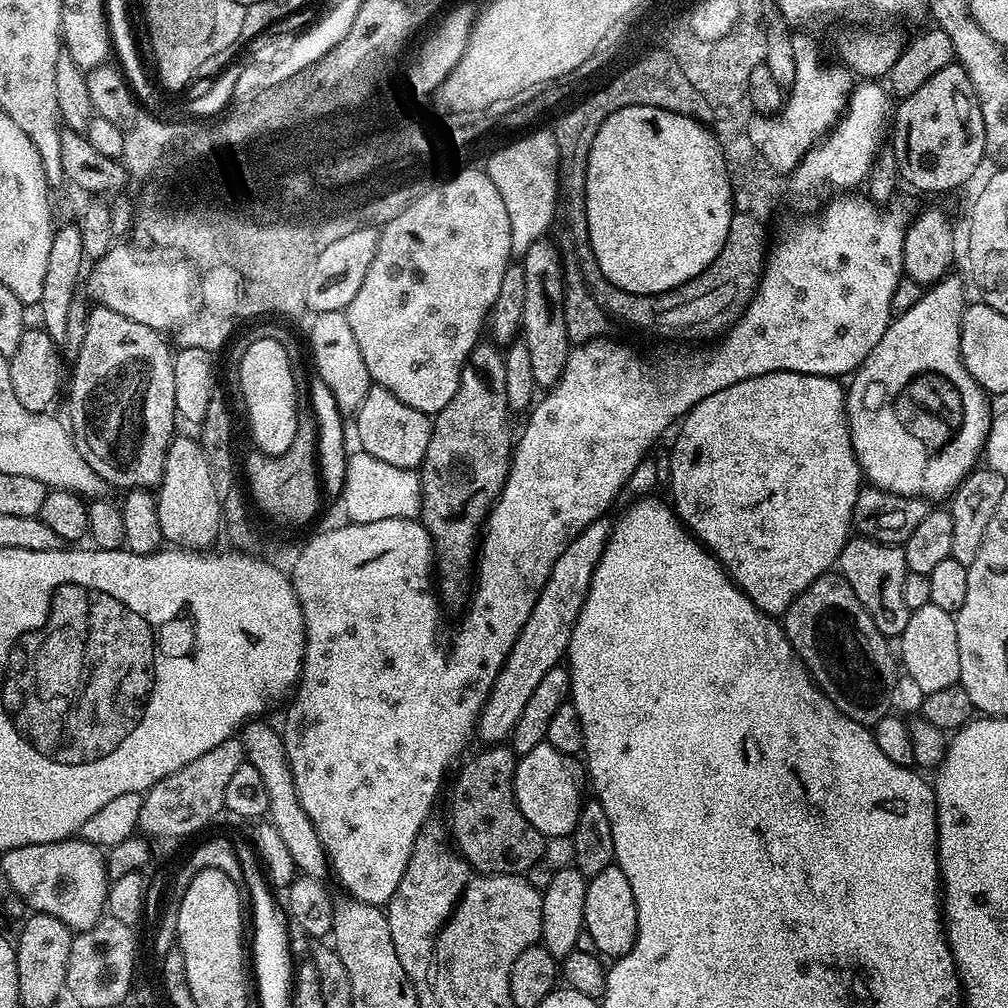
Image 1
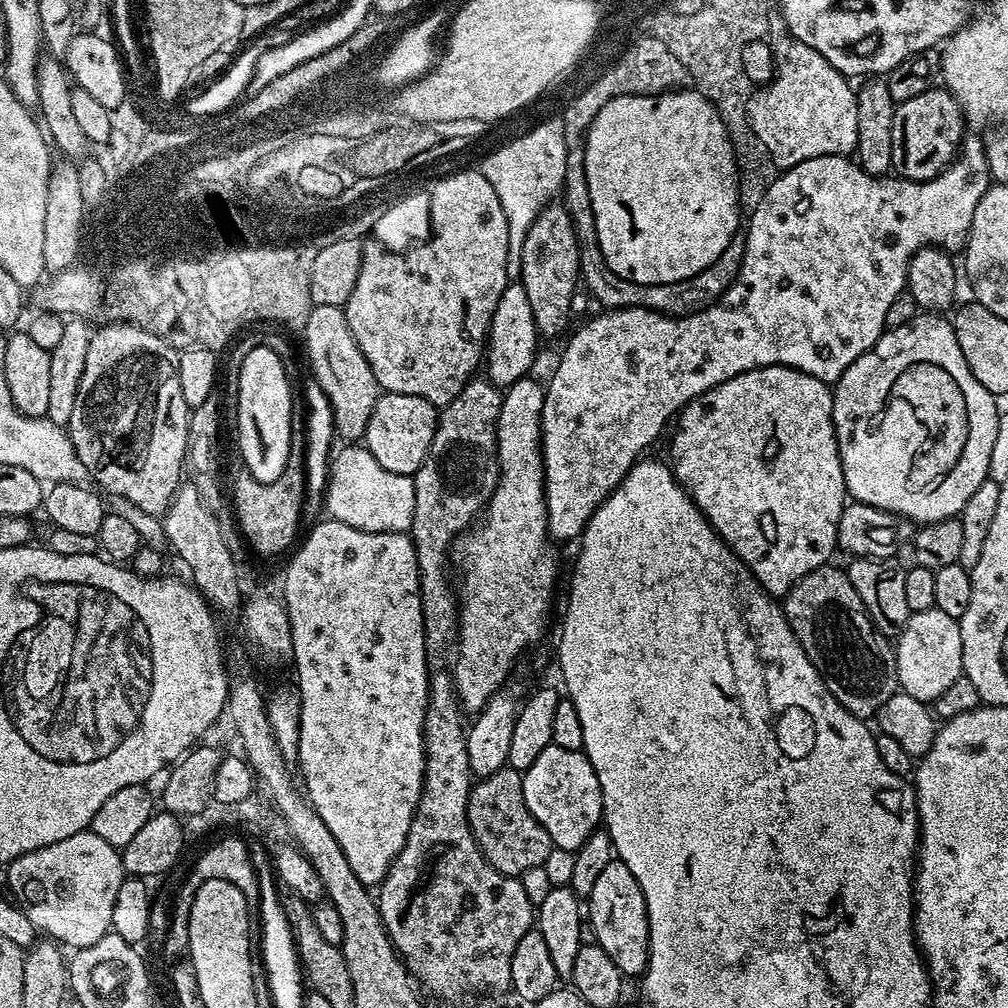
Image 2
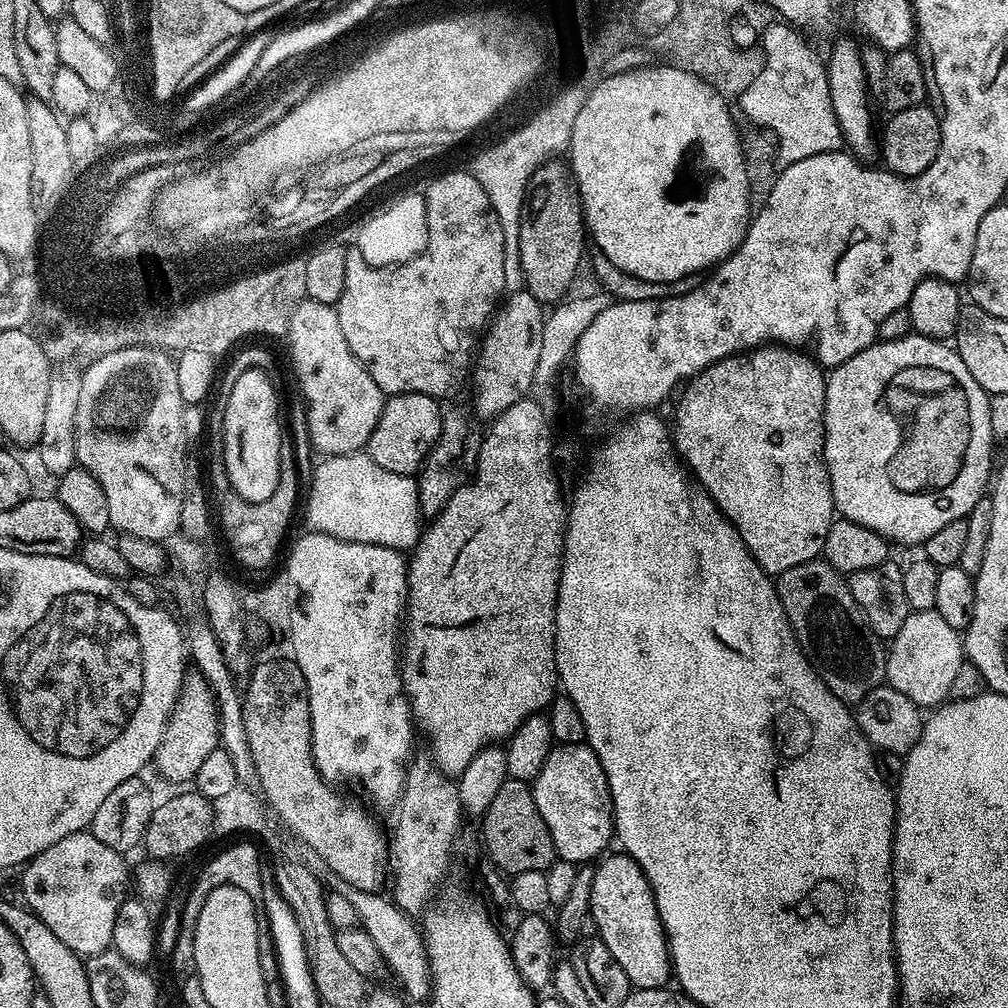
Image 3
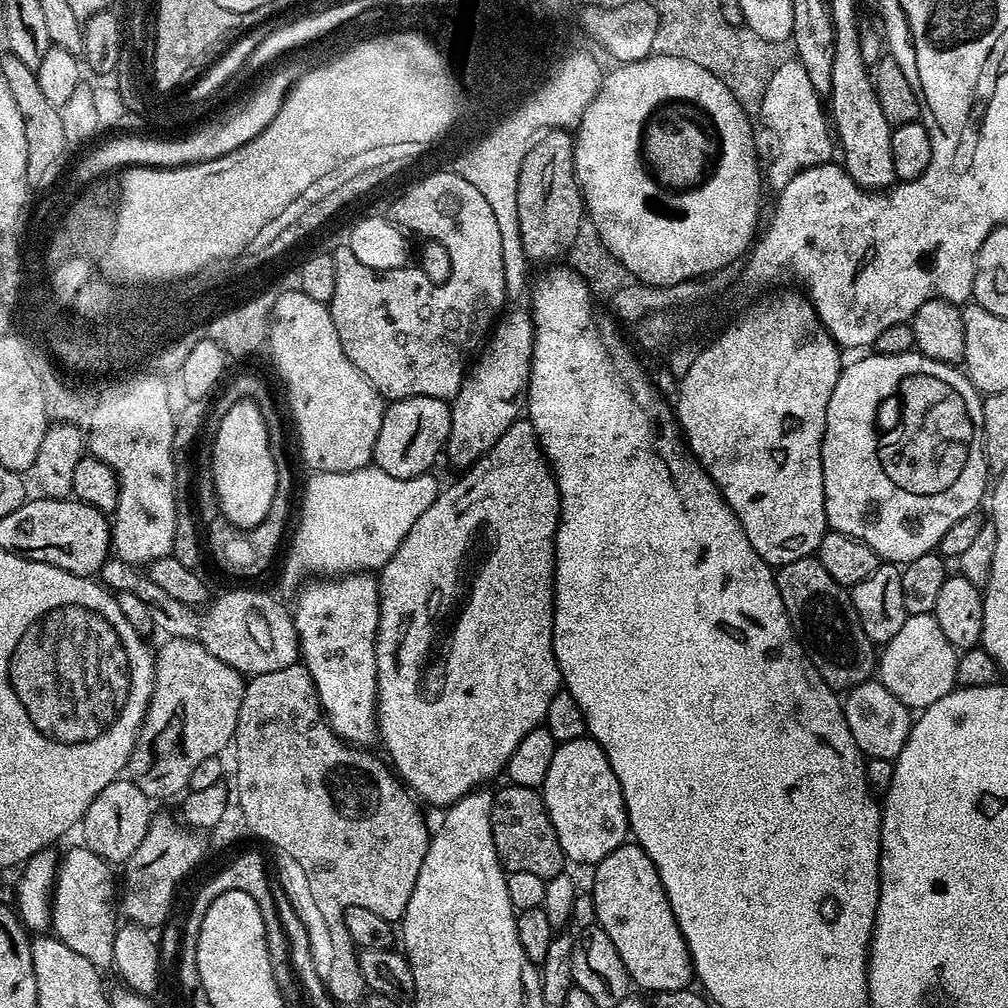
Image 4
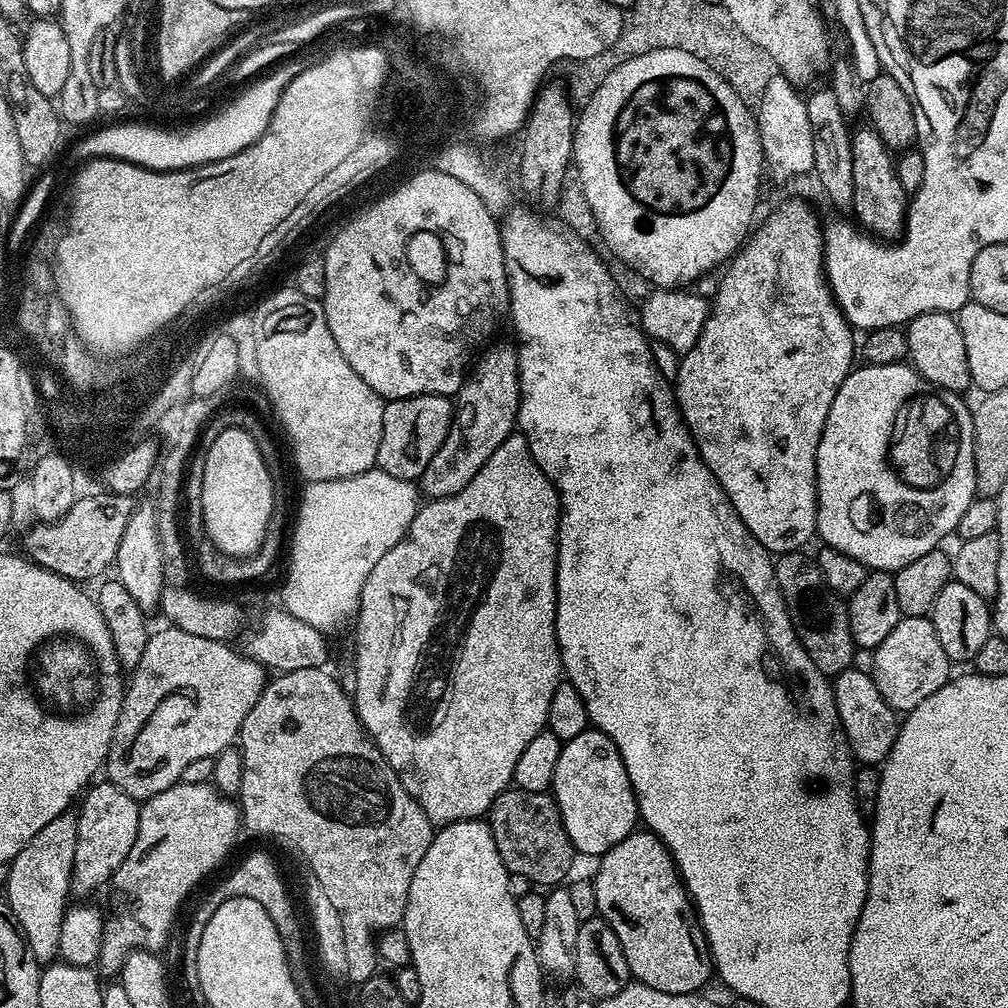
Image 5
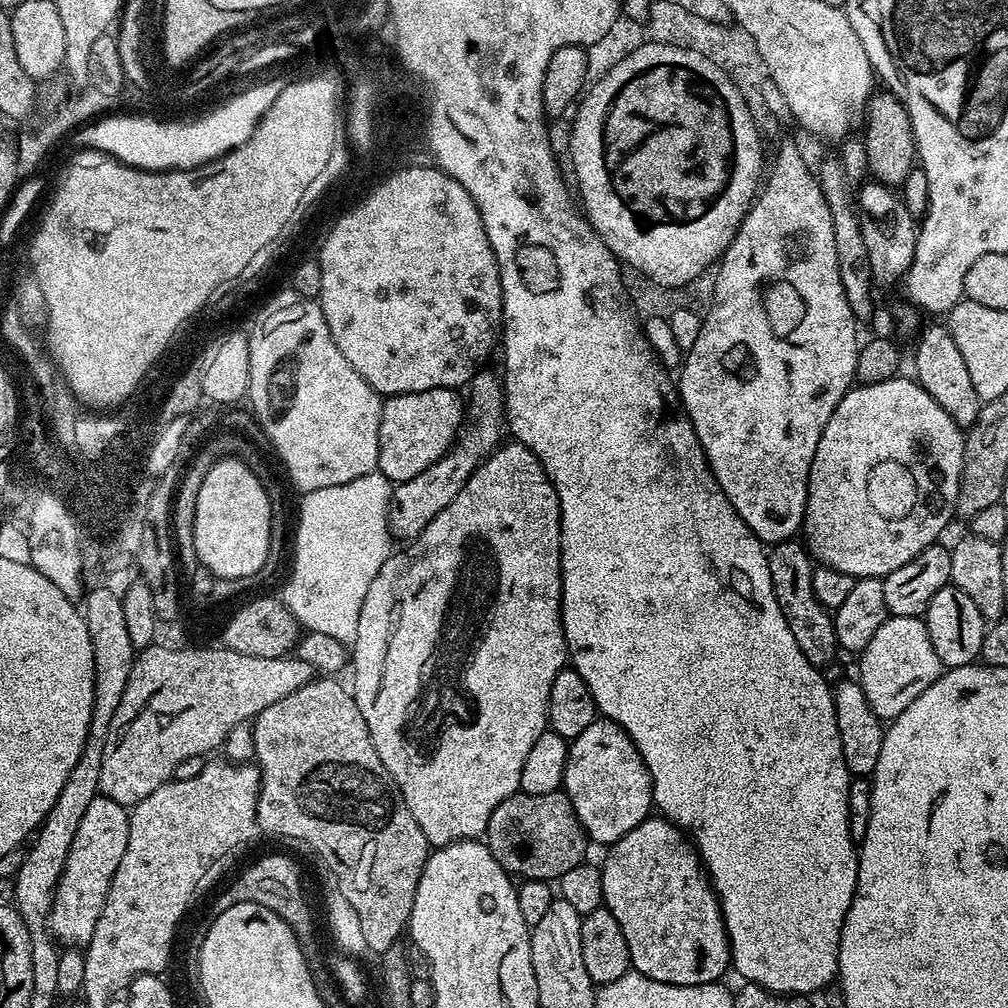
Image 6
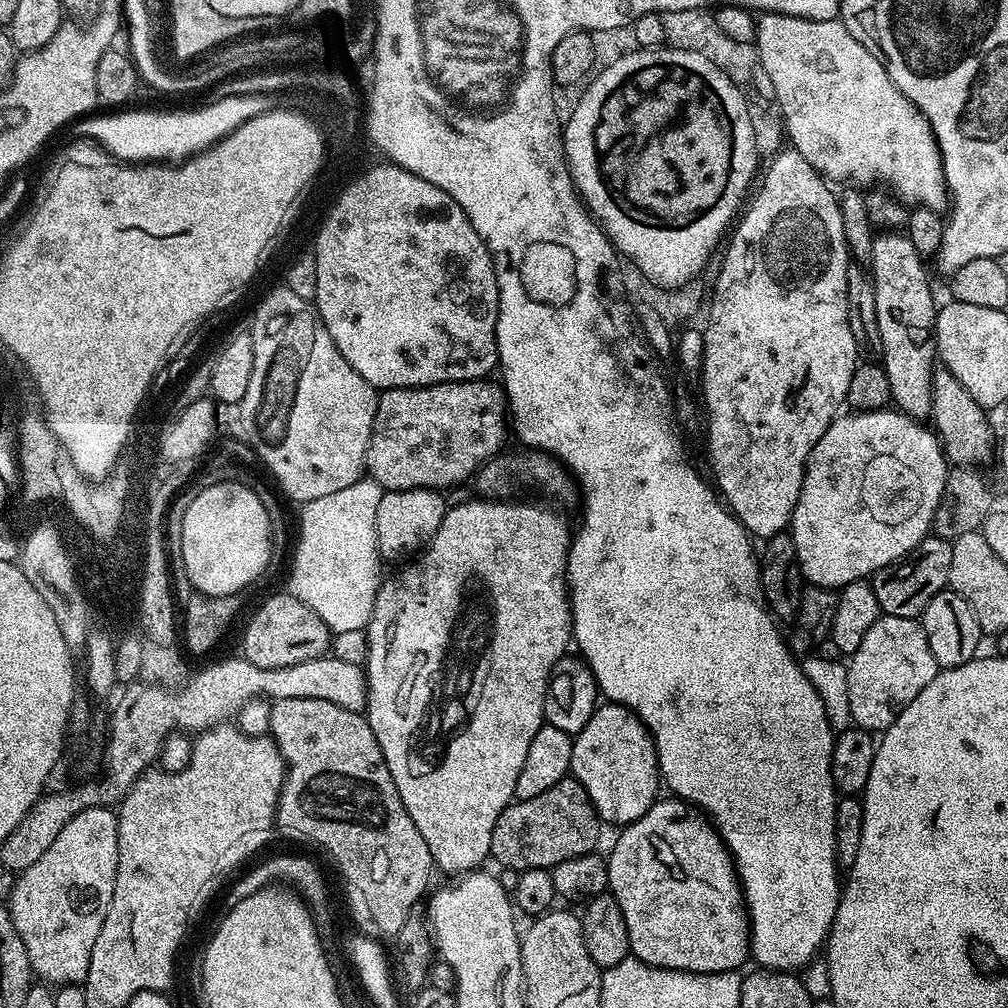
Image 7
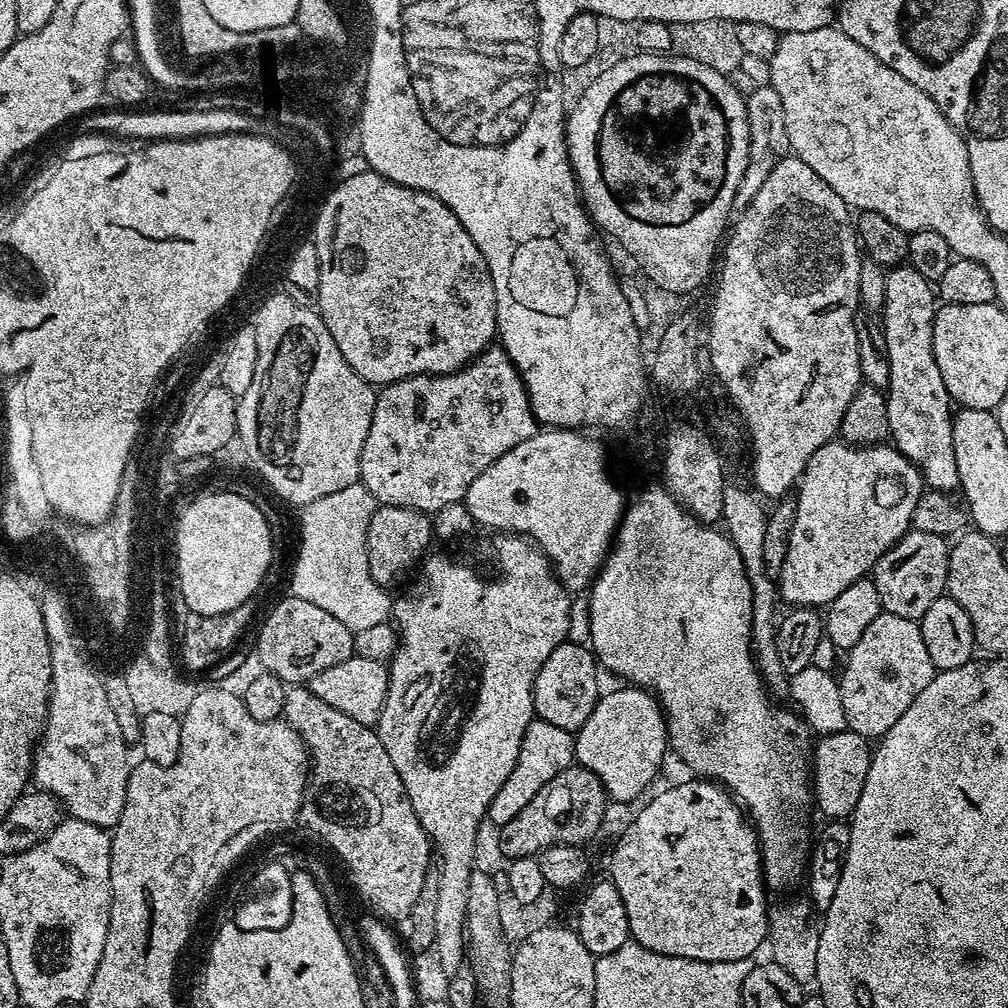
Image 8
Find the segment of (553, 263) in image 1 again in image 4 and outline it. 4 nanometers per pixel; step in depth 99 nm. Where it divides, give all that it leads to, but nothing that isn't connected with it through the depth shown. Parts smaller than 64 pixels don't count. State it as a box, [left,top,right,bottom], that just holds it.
[516,129,584,264]

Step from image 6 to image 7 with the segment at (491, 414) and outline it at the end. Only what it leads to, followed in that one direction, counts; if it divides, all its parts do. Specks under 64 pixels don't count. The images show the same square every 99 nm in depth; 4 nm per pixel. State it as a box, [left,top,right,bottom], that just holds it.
[374,488,450,561]

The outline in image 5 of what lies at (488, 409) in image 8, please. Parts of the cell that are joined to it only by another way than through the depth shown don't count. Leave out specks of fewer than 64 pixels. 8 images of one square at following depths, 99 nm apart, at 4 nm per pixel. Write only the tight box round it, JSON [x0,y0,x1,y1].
[376,396,453,481]

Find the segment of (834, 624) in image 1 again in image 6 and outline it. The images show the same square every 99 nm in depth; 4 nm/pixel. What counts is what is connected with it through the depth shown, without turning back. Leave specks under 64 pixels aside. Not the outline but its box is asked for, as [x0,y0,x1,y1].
[767,539,838,669]

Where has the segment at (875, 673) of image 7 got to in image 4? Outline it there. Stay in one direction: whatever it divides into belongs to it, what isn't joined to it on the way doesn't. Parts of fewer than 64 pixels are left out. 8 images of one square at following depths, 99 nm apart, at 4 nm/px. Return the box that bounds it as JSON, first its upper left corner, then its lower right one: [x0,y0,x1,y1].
[878,615,958,710]

